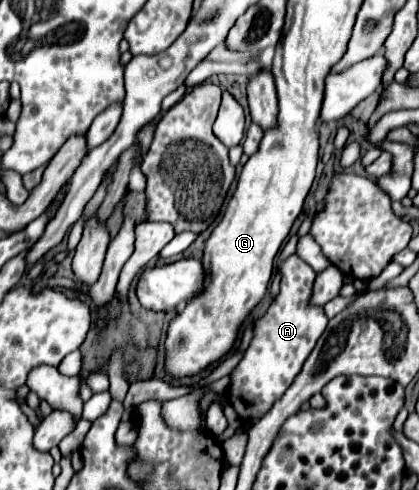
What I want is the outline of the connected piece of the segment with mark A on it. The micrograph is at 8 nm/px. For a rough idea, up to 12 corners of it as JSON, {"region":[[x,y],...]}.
{"region":[[280,265],[280,293],[230,373],[242,421],[262,417],[328,325],[314,269]]}

